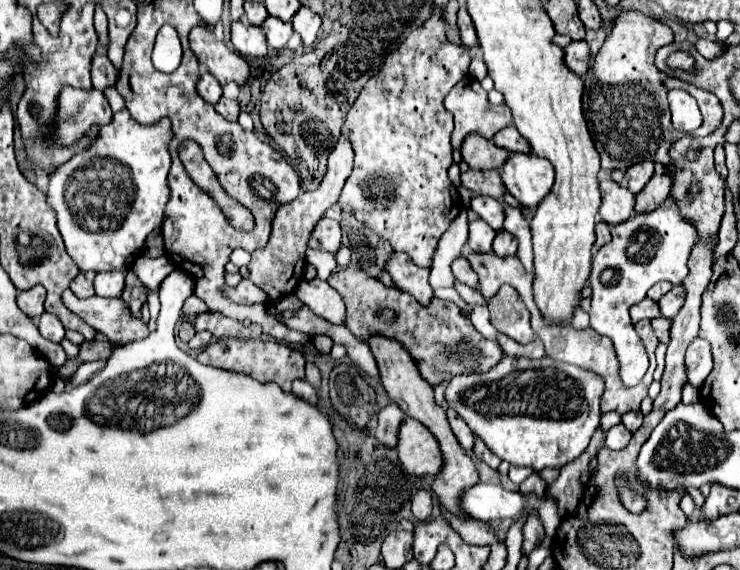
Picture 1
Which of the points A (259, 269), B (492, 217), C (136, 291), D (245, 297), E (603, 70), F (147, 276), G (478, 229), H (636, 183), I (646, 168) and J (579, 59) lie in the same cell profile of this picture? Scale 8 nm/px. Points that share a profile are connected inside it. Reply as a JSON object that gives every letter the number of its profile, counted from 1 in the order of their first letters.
{"A":1,"B":2,"C":3,"D":4,"E":5,"F":6,"G":7,"H":8,"I":8,"J":9}

